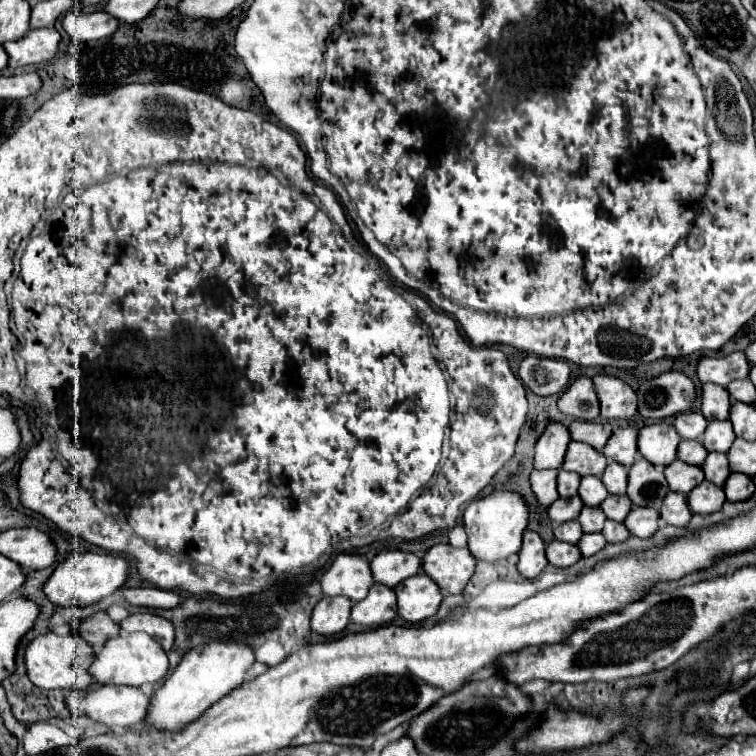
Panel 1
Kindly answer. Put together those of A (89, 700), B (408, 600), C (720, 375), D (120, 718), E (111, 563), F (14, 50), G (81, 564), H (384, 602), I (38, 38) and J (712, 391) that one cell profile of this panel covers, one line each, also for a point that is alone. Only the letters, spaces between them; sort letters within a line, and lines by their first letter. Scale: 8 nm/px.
A D
B
C
E G
F I
H
J

